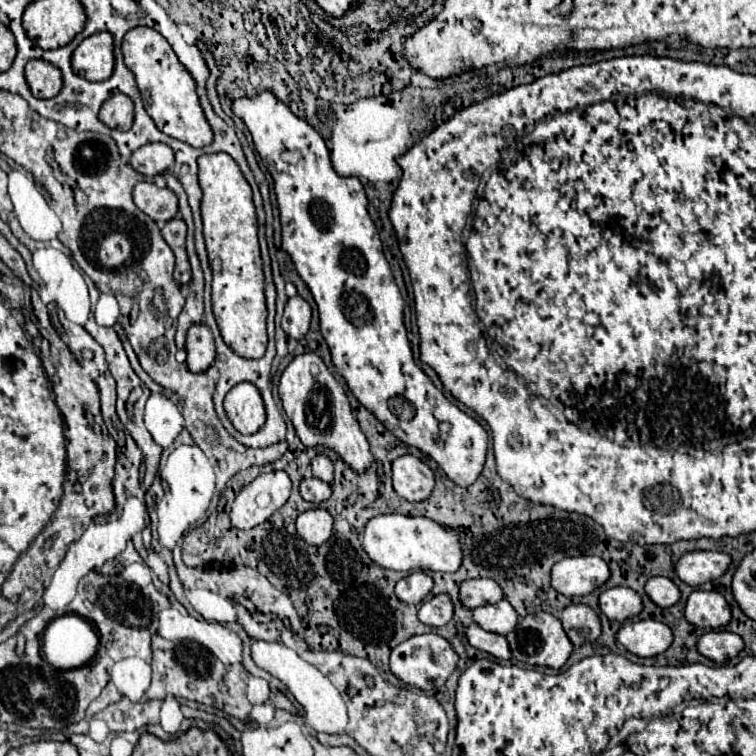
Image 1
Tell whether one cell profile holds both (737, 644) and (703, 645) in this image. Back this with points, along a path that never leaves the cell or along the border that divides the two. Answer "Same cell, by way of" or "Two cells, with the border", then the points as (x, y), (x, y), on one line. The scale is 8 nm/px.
Same cell, by way of (720, 636)

